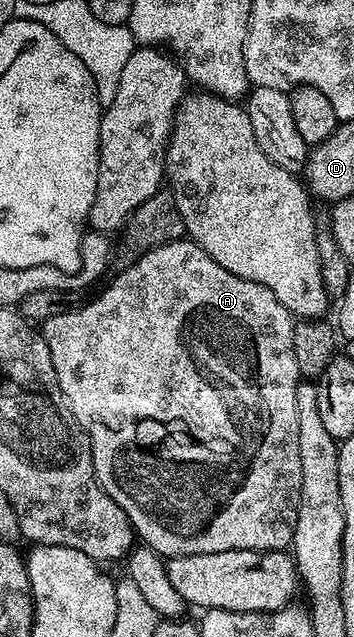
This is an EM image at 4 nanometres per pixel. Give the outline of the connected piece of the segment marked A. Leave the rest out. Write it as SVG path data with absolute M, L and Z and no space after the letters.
M183 240L180 242L169 242L160 248L152 248L147 254L140 255L134 262L129 263L114 279L109 279L110 287L103 292L99 298L91 300L87 306L79 305L77 308L65 310L63 314L57 314L41 323L40 333L42 339L48 344L48 352L52 356L52 364L56 372L56 380L66 397L66 403L70 406L70 411L79 424L82 425L83 432L90 437L90 447L94 457L94 475L112 500L124 508L128 520L134 525L134 533L145 545L149 546L162 558L169 560L175 558L177 554L207 554L208 552L228 552L229 550L286 550L294 541L294 526L298 522L298 497L302 491L302 473L300 472L300 424L298 423L298 384L300 375L296 364L296 352L294 351L294 315L276 300L276 296L264 284L256 284L252 280L244 280L228 268L220 268L204 248L200 248L194 242Z

